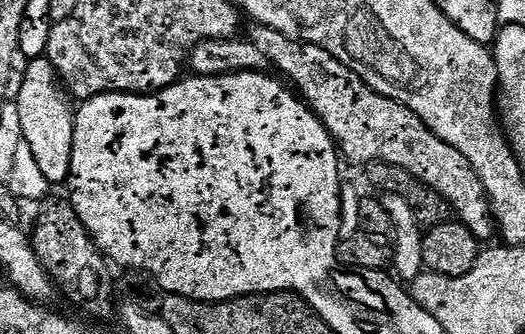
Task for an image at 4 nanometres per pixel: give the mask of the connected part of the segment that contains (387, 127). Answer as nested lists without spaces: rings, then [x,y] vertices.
[[[257,24],[248,38],[266,61],[276,67],[325,125],[348,162],[365,167],[369,163],[396,165],[412,173],[422,184],[440,193],[456,212],[459,222],[470,228],[480,241],[496,233],[492,204],[471,162],[458,149],[441,141],[424,121],[392,98],[376,93],[338,58],[311,43],[290,39],[271,27]]]

